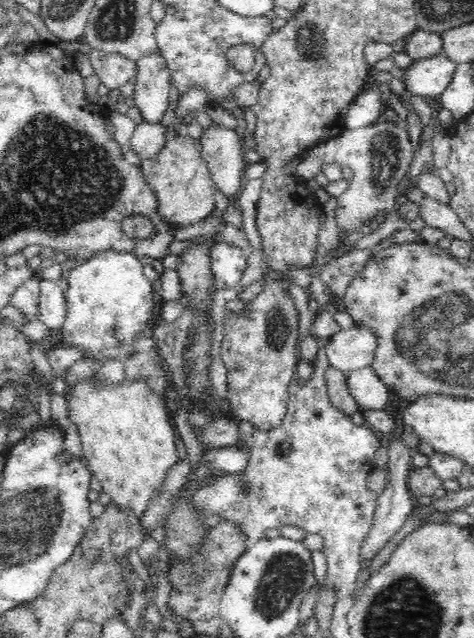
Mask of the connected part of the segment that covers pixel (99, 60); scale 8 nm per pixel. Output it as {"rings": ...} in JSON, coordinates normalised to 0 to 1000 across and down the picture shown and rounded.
{"rings":[[[192,80],[192,97],[209,129],[230,141],[255,141],[289,119],[289,100],[249,86],[219,88]]]}

